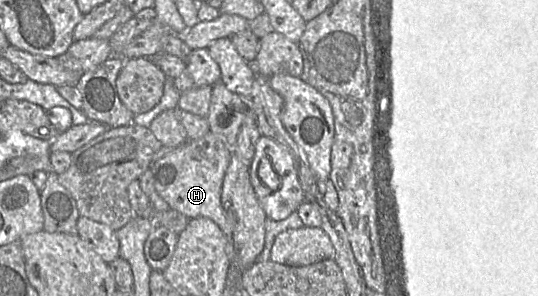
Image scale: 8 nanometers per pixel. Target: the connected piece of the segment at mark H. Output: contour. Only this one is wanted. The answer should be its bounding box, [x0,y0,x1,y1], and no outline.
[149,131,237,237]

